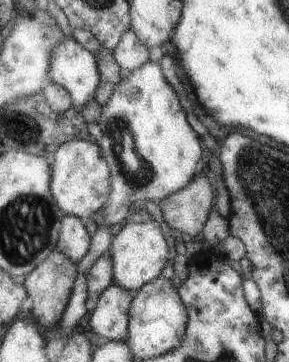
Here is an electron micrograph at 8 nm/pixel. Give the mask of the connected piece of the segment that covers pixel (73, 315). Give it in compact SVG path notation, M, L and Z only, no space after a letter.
M149 60L140 68L133 70L130 77L121 79L113 88L113 93L108 97L106 104L102 106L102 113L98 117L98 125L102 130L102 139L97 144L103 151L111 171L111 196L107 204L102 208L103 223L92 235L91 251L87 256L79 260L79 276L75 282L75 292L72 295L71 303L68 303L67 314L60 323L60 331L64 337L71 336L72 329L78 325L78 321L86 315L87 279L90 269L94 263L111 250L112 235L109 226L120 224L122 221L122 161L118 157L118 145L120 137L124 133L130 133L134 141L134 151L140 155L146 163L142 169L144 175L138 173L138 177L128 177L132 183L132 191L138 189L138 193L145 193L149 200L162 201L174 191L181 190L198 175L199 168L205 164L204 147L202 139L194 132L188 123L187 114L181 107L177 93L168 83L160 62Z

